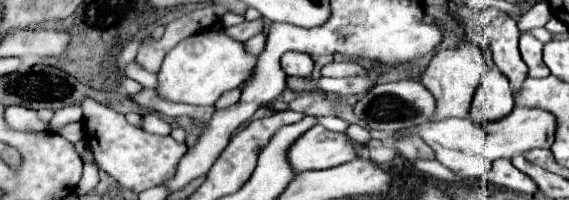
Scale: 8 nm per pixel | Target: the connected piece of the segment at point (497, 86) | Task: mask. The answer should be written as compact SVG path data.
M498 67L488 69L472 101L470 117L476 123L486 125L490 121L496 121L498 117L508 115L512 107L514 107L514 91L510 89L510 83L506 81L506 77L502 77Z

